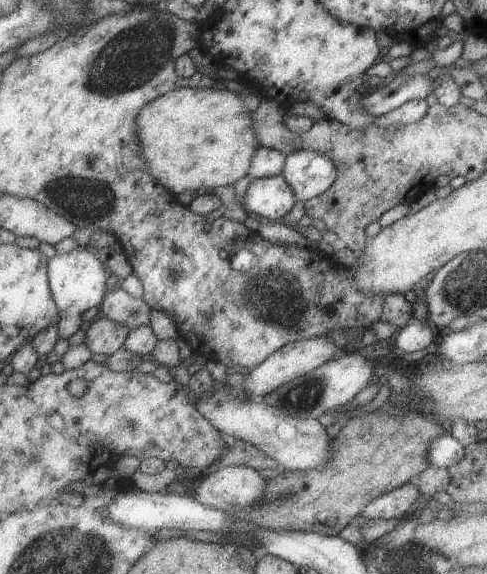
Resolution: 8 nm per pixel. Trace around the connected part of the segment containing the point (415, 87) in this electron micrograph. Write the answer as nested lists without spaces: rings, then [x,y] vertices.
[[[392,71],[394,78],[375,92],[360,99],[360,106],[374,117],[388,113],[408,100],[424,99],[432,91],[433,79],[426,74]]]

